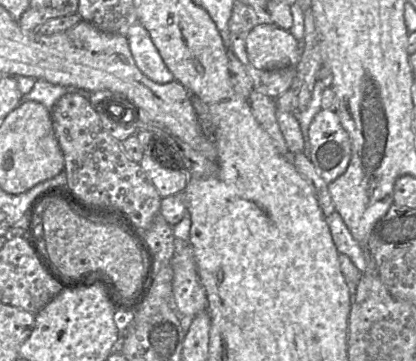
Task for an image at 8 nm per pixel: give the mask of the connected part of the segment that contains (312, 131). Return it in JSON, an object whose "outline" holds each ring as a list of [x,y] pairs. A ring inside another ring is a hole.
{"outline":[[[322,109],[310,125],[308,139],[310,160],[325,182],[345,173],[352,158],[351,141],[336,112]]]}

